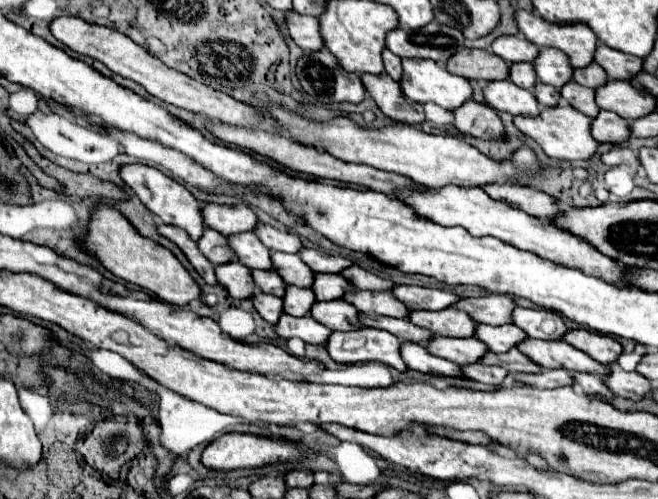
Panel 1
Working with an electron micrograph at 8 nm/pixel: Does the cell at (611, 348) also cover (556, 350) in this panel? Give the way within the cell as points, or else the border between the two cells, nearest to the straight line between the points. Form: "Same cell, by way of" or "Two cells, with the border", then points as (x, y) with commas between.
Two cells, with the border (562, 338), (563, 341), (576, 347), (579, 351), (583, 351), (583, 353), (592, 357), (595, 361), (608, 365)

